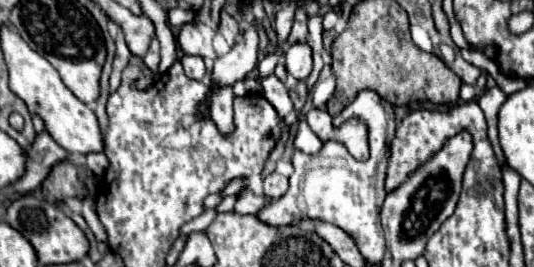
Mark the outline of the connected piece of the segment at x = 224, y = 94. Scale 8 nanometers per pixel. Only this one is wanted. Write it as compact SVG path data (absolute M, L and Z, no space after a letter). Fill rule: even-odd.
M211 82L211 118L223 134L233 130L233 88L231 86L217 86Z

